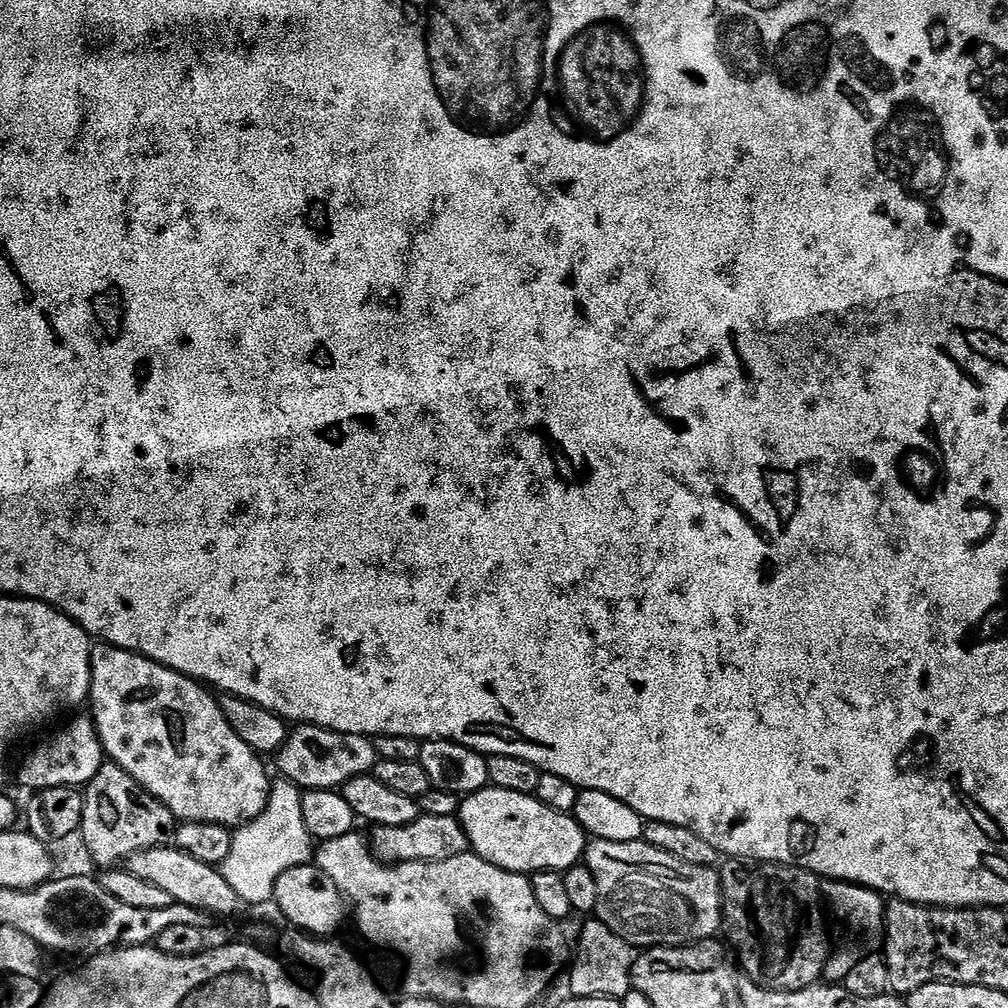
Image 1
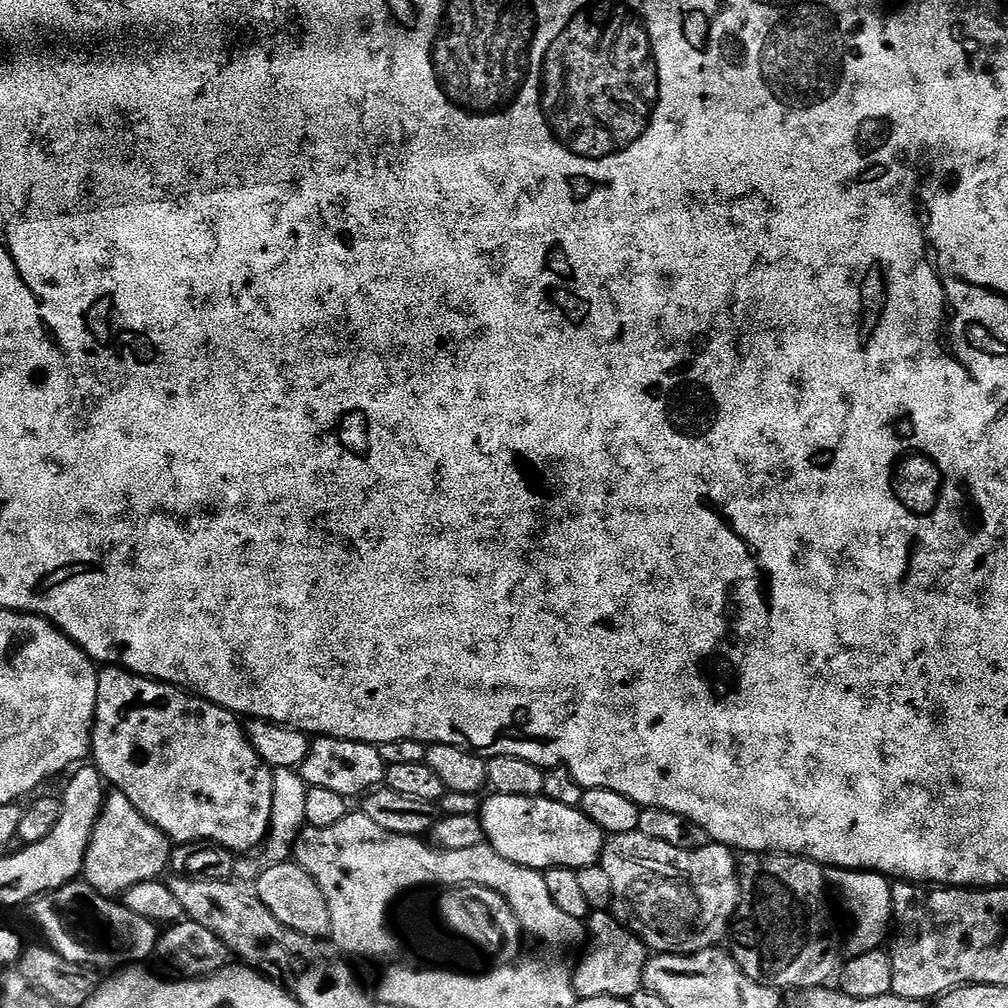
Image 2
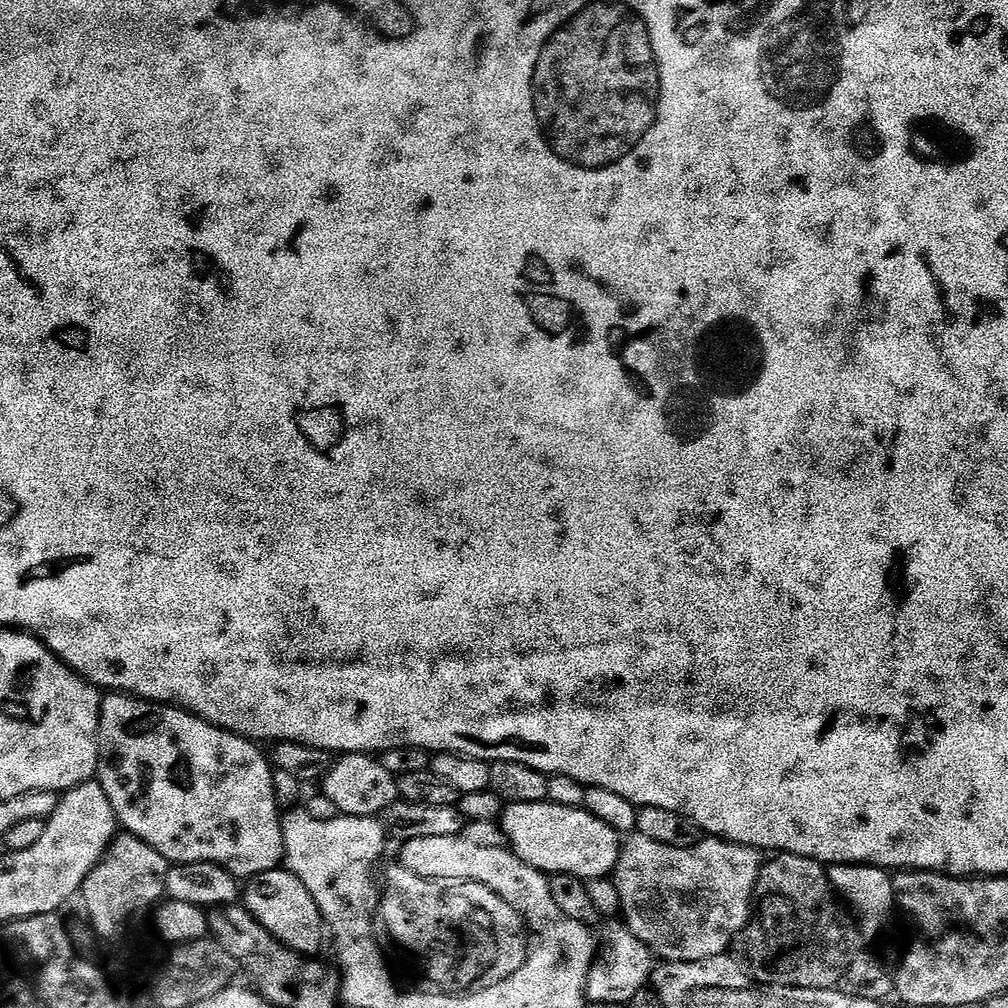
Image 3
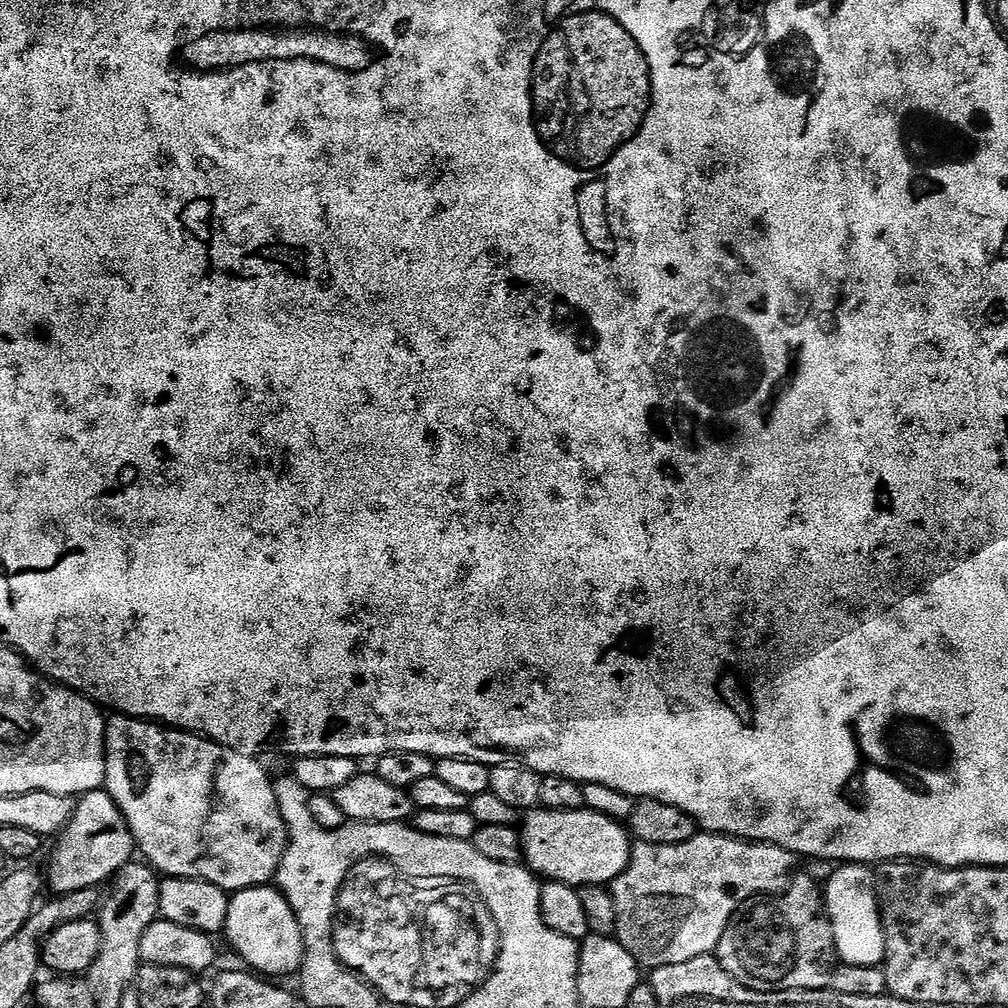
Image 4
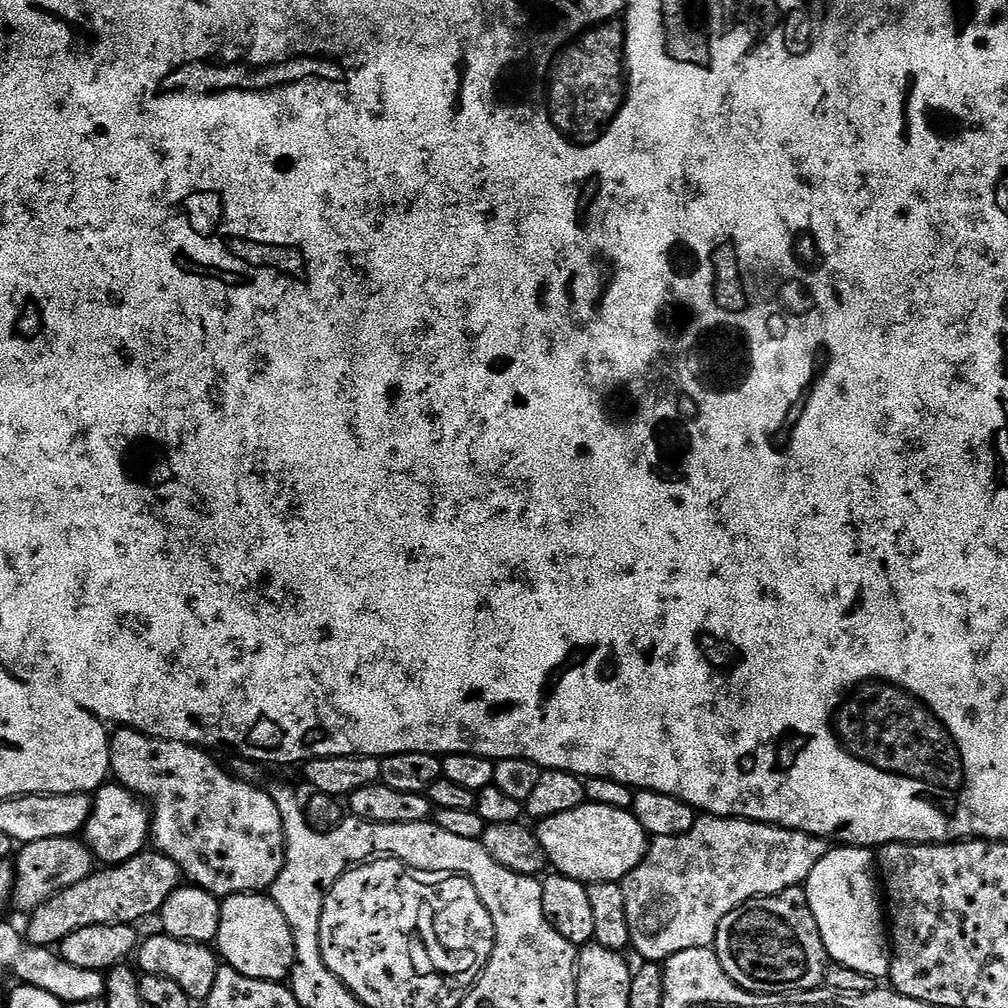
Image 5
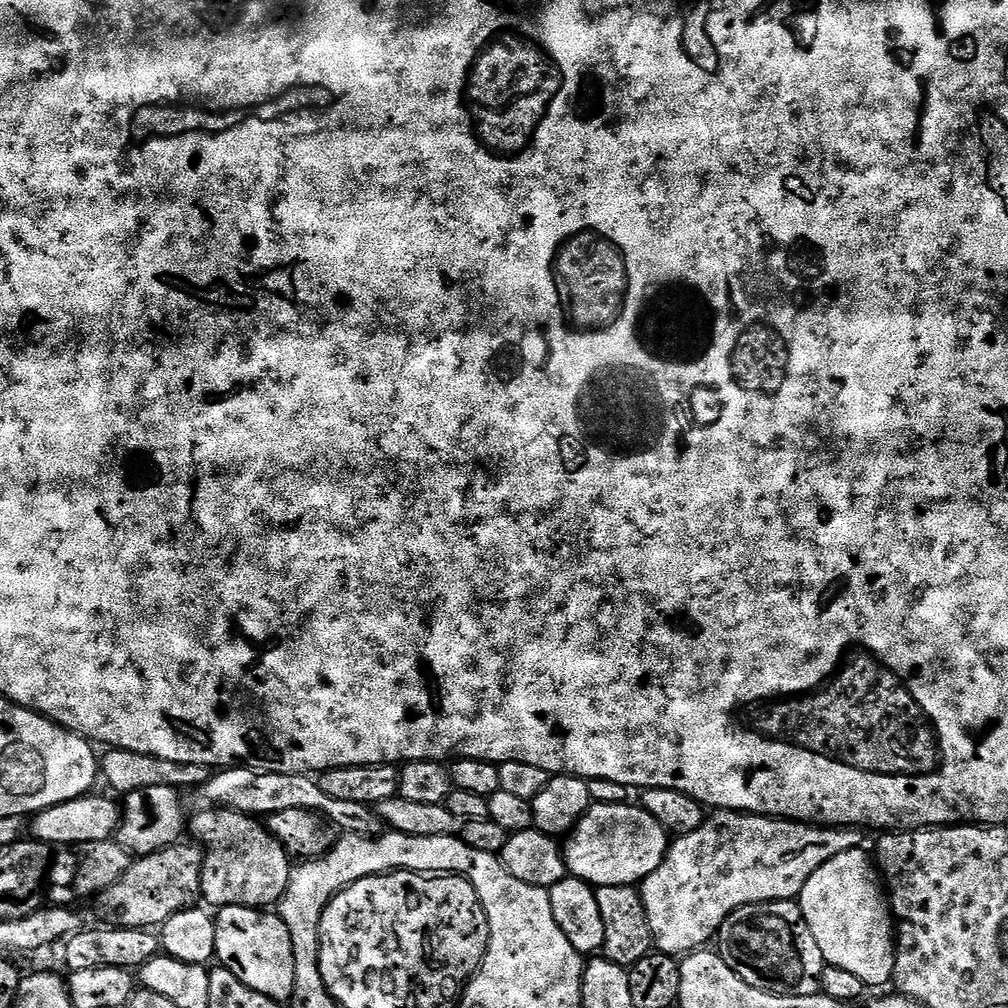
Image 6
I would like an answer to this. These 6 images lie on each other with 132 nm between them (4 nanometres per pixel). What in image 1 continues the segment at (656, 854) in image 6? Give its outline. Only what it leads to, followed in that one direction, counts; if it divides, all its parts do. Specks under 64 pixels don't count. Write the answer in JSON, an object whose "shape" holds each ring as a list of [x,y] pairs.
{"shape":[[[489,786],[461,799],[458,818],[466,830],[469,849],[486,862],[507,872],[521,874],[559,872],[563,874],[568,869],[577,867],[584,859],[586,833],[575,815],[550,810],[550,806],[536,799],[535,795],[514,794],[510,790]]]}

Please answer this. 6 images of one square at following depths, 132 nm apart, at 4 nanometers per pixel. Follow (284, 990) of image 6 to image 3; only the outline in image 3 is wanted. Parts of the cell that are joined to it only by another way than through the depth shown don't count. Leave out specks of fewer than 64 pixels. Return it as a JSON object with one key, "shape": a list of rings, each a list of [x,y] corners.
{"shape":[[[283,867],[271,868],[251,877],[242,888],[242,904],[248,909],[258,923],[269,932],[273,940],[280,941],[293,952],[309,958],[319,957],[324,945],[330,942],[328,923],[322,918],[318,910],[318,902],[310,898],[310,890],[302,886],[302,882],[293,872]]]}

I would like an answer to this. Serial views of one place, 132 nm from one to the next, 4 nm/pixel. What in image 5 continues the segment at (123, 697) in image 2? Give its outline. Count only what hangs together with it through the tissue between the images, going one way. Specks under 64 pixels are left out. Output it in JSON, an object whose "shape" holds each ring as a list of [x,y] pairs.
{"shape":[[[117,727],[110,736],[111,775],[121,786],[150,805],[150,840],[155,851],[161,852],[163,856],[173,860],[180,868],[183,879],[189,885],[206,890],[217,898],[237,896],[243,892],[263,893],[265,890],[271,889],[272,883],[276,881],[284,865],[284,823],[282,822],[282,814],[278,814],[278,806],[274,802],[271,791],[265,790],[263,792],[262,789],[256,788],[260,786],[255,783],[237,778],[225,765],[224,769],[212,756],[215,755],[209,754],[203,748],[195,748],[192,744],[183,744],[173,740],[160,740],[157,736],[147,736],[145,732],[138,732],[135,728]]]}

